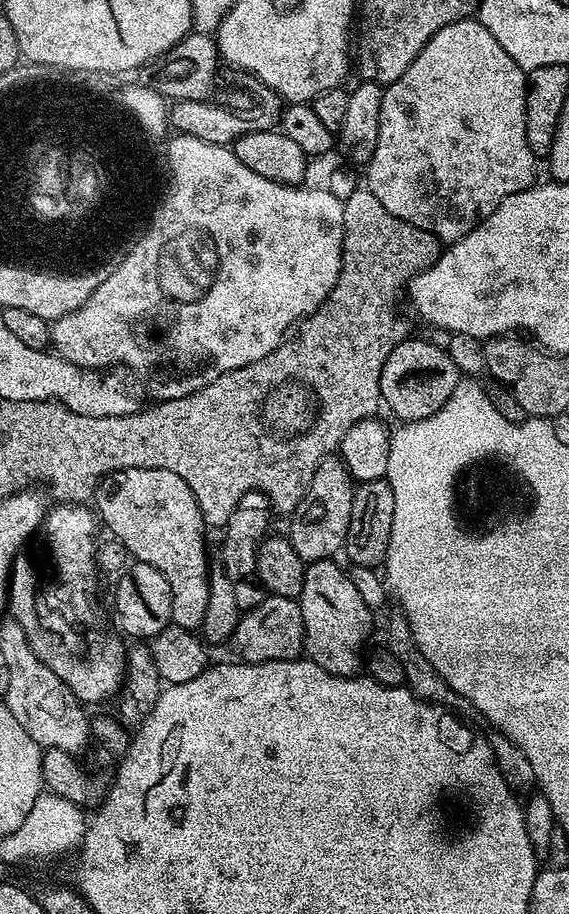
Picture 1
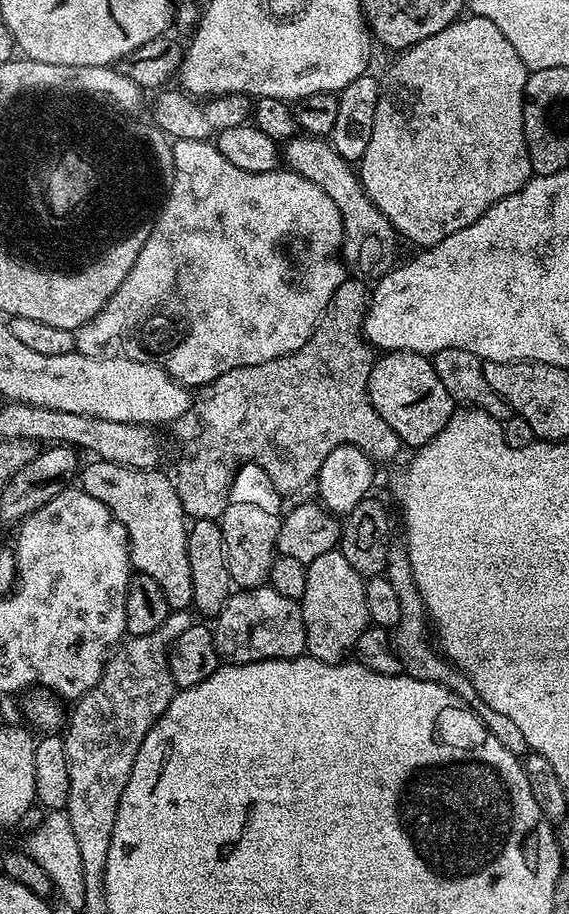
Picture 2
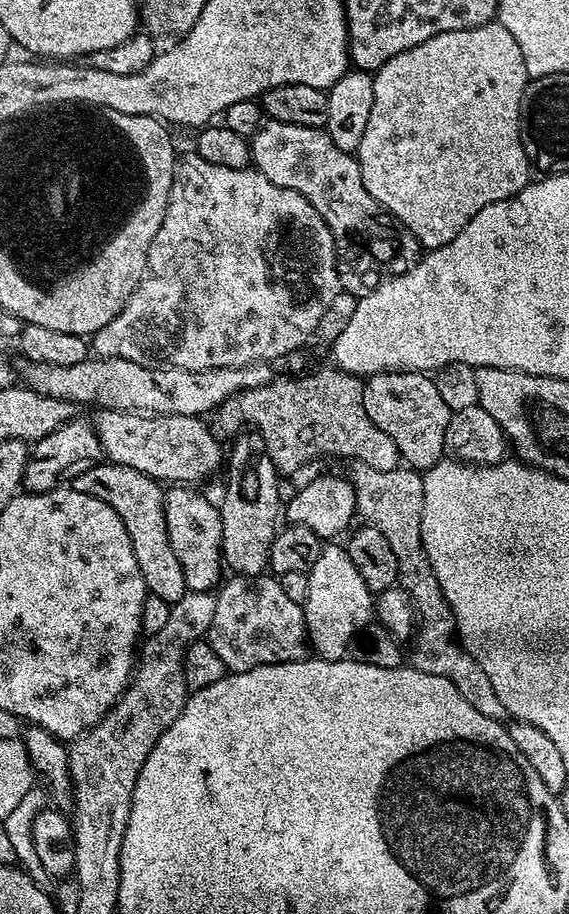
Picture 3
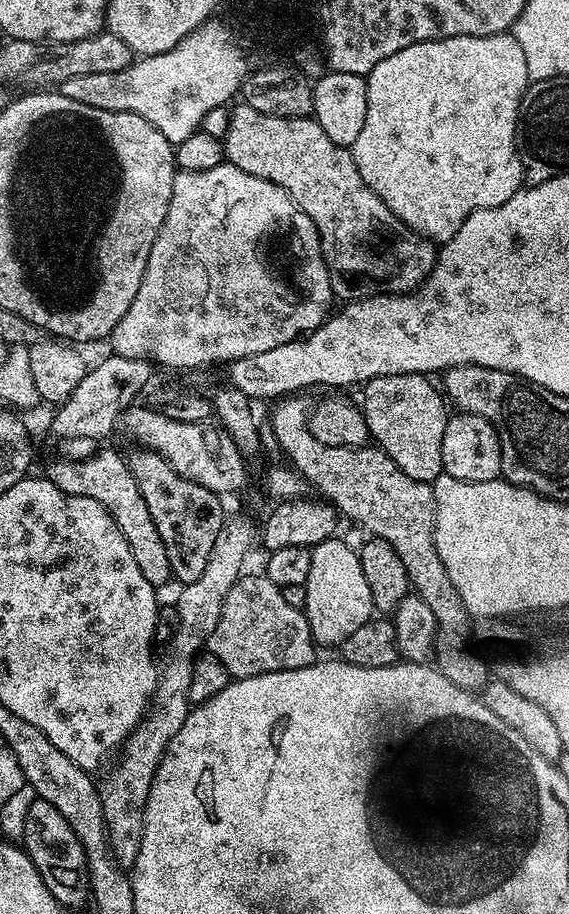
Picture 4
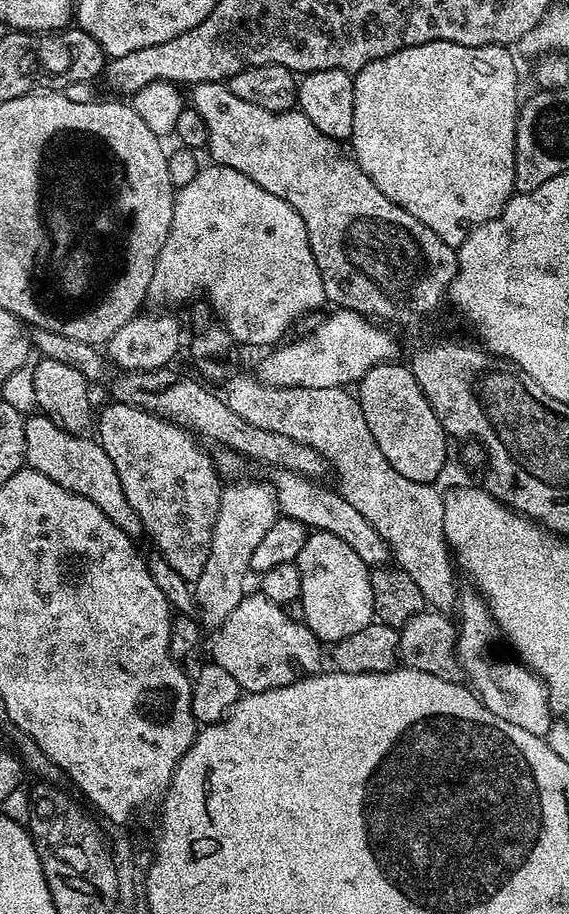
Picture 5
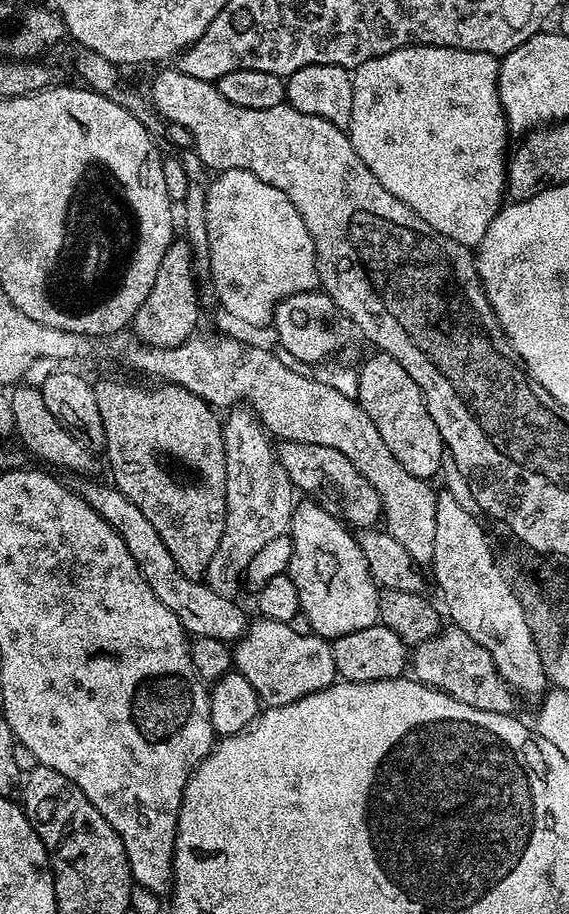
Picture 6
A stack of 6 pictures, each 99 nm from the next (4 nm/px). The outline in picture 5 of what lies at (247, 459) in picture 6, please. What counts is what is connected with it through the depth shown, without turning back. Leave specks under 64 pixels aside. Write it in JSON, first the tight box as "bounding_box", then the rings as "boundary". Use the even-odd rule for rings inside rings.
{"bounding_box":[194,480,281,630],"boundary":[[[236,480],[220,493],[218,522],[214,526],[214,538],[210,546],[210,558],[206,558],[206,570],[202,578],[194,582],[194,600],[198,605],[198,619],[205,629],[215,630],[230,618],[234,606],[246,595],[244,579],[250,576],[250,558],[262,537],[274,526],[281,515],[276,505],[276,491],[264,480]]]}

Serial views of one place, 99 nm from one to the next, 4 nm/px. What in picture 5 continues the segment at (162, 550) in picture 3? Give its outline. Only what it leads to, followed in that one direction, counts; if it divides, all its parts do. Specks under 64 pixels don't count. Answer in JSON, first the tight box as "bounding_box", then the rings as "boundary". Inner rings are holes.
{"bounding_box":[24,414,144,538],"boundary":[[[43,414],[29,415],[24,424],[26,434],[24,463],[27,467],[38,470],[38,474],[46,474],[50,482],[58,482],[58,486],[94,502],[98,510],[102,510],[102,514],[106,514],[106,518],[110,518],[110,522],[114,522],[114,526],[122,529],[127,536],[136,538],[139,537],[138,534],[141,535],[144,532],[144,524],[138,518],[134,506],[130,506],[130,502],[126,500],[126,490],[122,490],[118,470],[114,470],[114,462],[110,462],[110,454],[102,450],[99,439],[87,440],[89,438],[87,435],[67,432],[65,428],[58,427],[51,418]]]}

